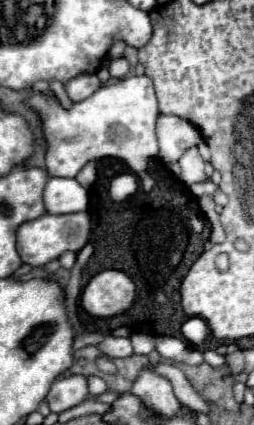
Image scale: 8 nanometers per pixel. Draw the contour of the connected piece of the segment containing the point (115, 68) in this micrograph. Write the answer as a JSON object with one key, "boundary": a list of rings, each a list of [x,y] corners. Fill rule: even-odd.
{"boundary":[[[125,58],[113,60],[113,62],[109,64],[109,72],[111,72],[113,78],[123,78],[123,76],[127,76],[127,72],[129,72],[129,64],[127,64],[127,60],[125,60]]]}

